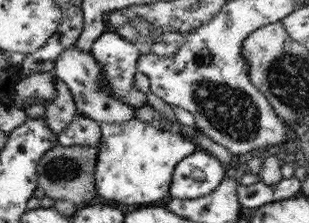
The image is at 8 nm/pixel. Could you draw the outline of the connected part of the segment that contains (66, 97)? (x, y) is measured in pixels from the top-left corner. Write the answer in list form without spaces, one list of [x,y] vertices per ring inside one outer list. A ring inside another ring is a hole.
[[[56,79],[55,89],[57,97],[54,102],[47,104],[44,116],[48,128],[51,128],[58,136],[80,112],[77,110],[72,93],[64,81]]]

